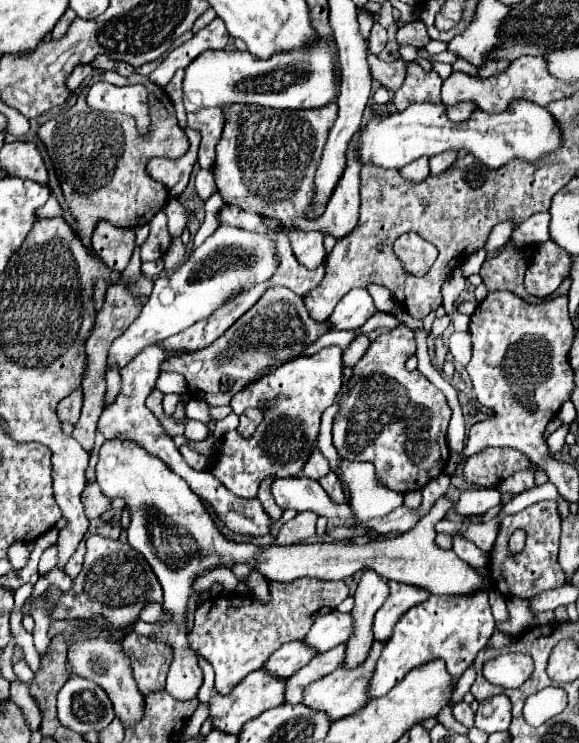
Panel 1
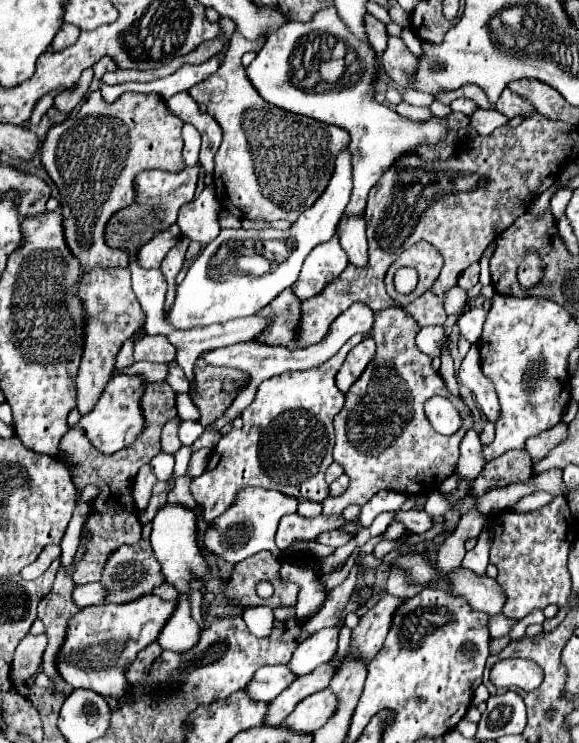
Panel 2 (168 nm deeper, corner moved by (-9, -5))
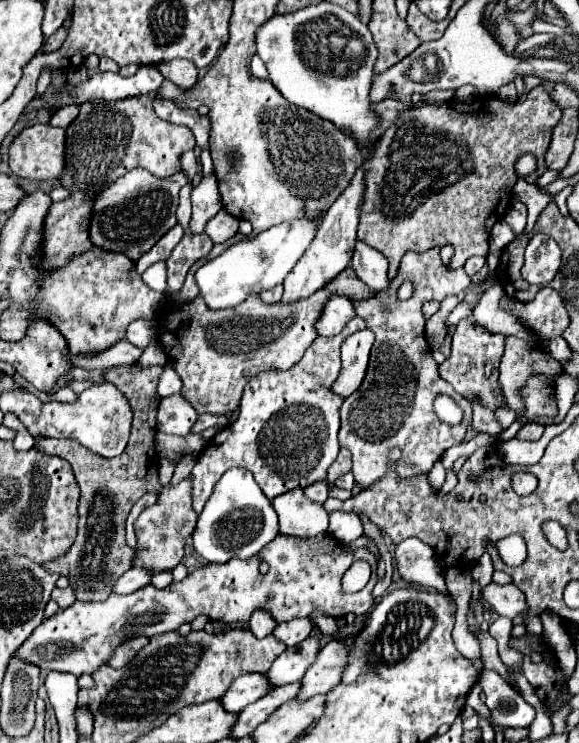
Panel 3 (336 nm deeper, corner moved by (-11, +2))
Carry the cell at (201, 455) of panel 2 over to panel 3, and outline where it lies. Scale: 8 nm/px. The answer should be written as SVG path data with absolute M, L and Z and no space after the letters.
M189 477L175 487L165 485L159 493L157 503L139 515L139 519L135 521L137 547L135 547L133 567L145 567L151 573L161 573L161 571L171 571L183 559L185 541L193 533L197 521L197 515L191 509L191 485L193 479L189 481Z

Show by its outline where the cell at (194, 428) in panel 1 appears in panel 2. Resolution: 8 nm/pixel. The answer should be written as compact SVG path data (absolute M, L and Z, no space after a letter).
M181 420L179 424L179 440L183 442L183 446L191 446L199 436L203 434L203 426L199 422L187 422L187 420Z

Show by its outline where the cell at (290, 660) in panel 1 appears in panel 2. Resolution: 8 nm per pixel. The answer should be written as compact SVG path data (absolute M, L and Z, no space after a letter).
M285 664L283 666L265 666L253 674L253 680L249 682L249 686L245 686L245 692L249 694L251 700L269 704L293 680L295 680L295 676L291 674L291 670Z

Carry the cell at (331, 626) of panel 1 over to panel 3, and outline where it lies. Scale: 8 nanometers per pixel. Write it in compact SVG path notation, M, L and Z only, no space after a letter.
M317 635L307 637L305 641L301 641L295 647L287 647L279 655L279 659L275 659L271 669L267 671L267 677L273 681L273 687L299 681L303 677L303 673L307 673L307 669L315 663L319 649L321 649L321 645L319 645Z

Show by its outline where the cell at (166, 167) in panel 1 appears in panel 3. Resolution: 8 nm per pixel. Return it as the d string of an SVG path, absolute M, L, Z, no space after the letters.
M133 169L115 185L105 189L95 201L95 217L91 219L91 241L99 249L115 251L137 261L143 253L147 253L171 227L175 227L177 205L179 205L179 189L187 185L189 179L183 171L171 177L155 177L147 169Z

